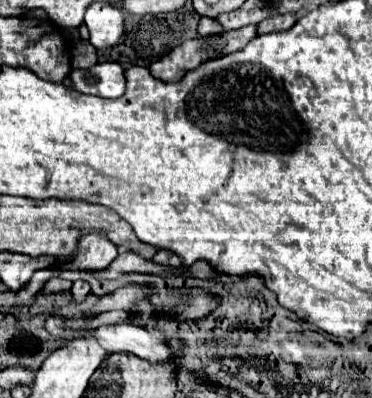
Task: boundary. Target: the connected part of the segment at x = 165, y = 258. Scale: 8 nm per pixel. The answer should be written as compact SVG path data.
M158 250L156 256L152 258L152 262L160 264L160 266L170 266L170 268L178 268L180 266L178 256L174 256L172 252L166 252L166 250Z

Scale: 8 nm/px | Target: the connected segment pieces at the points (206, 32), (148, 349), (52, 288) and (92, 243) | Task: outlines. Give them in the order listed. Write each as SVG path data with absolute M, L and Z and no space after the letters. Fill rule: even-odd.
M200 18L200 24L198 24L196 32L198 32L196 36L212 36L212 34L220 34L222 26L212 18Z
M118 322L110 326L100 326L94 330L98 342L110 352L134 354L148 362L168 362L172 360L172 350L164 340L160 340L158 332L150 334L146 328L138 328L136 324Z
M52 278L46 286L44 286L44 294L56 294L56 292L66 292L70 290L70 282L62 280L62 278Z
M88 234L80 238L74 262L64 266L70 270L106 270L118 256L118 248L102 234Z

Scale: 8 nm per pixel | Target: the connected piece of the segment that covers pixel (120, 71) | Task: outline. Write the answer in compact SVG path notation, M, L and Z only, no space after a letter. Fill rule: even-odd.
M100 62L88 72L72 70L70 80L74 88L82 94L102 96L102 98L120 98L126 92L124 68L118 62Z

